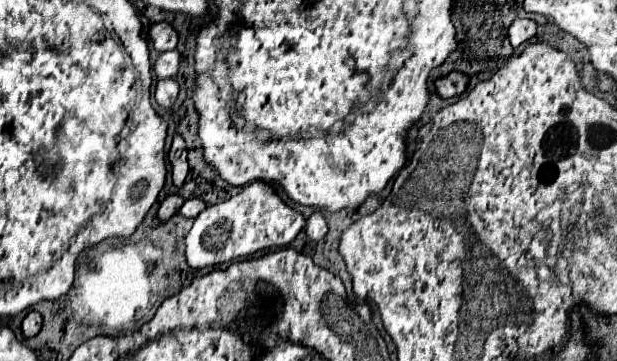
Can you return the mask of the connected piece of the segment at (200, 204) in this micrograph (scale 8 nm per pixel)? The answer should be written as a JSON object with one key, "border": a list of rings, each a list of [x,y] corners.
{"border":[[[188,199],[182,207],[180,207],[180,215],[182,217],[190,217],[190,219],[194,219],[194,217],[198,217],[198,213],[200,211],[204,211],[206,209],[206,203],[202,201],[202,199]]]}

